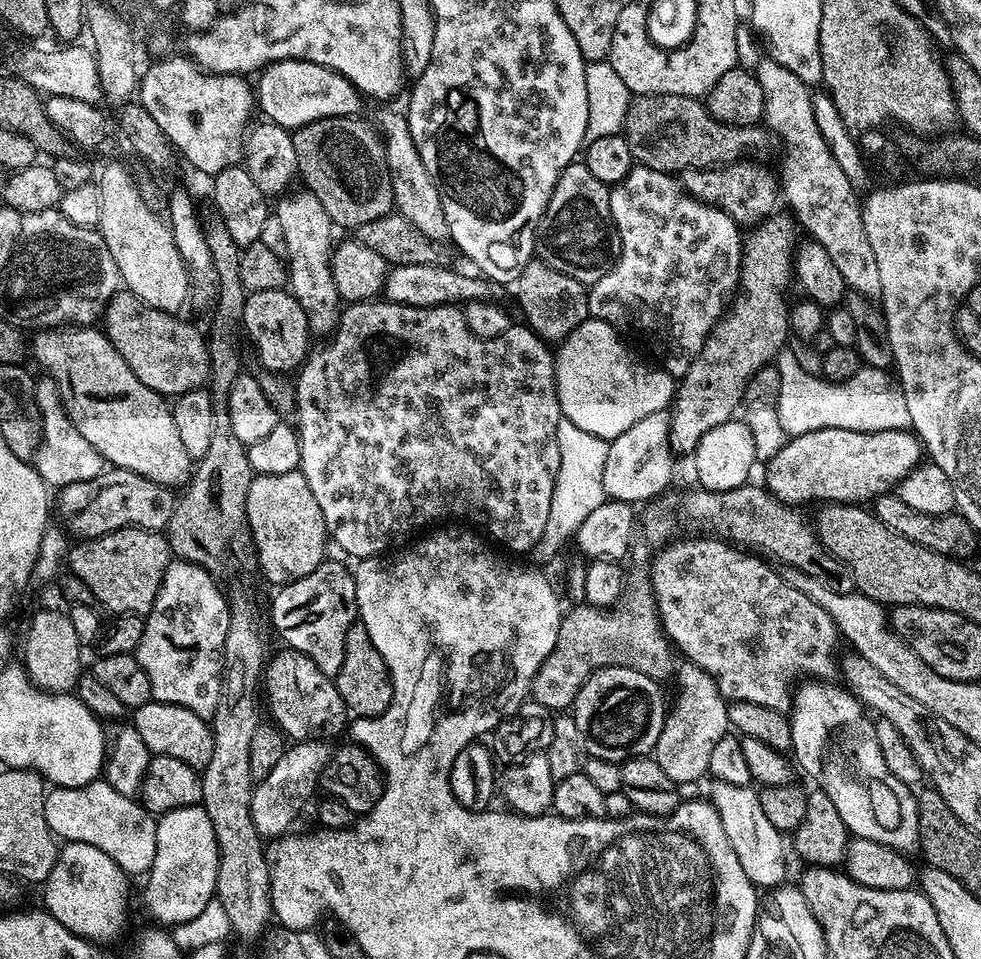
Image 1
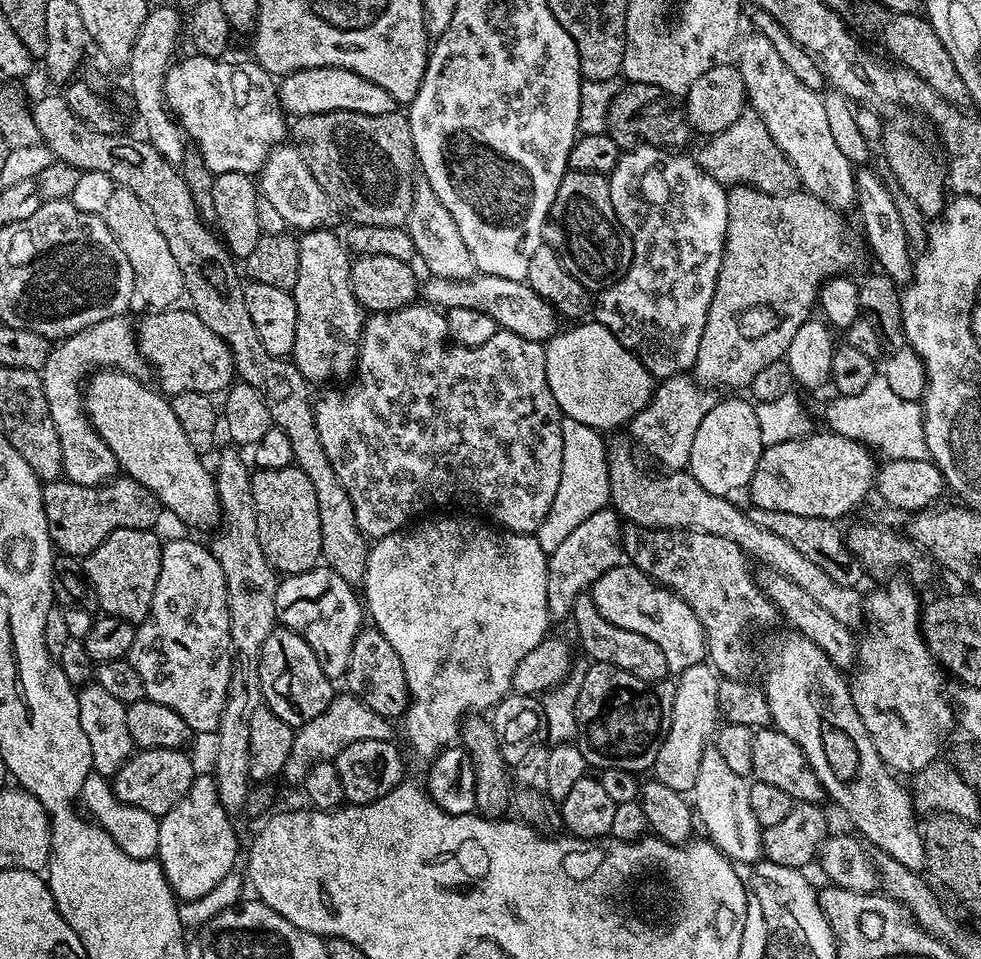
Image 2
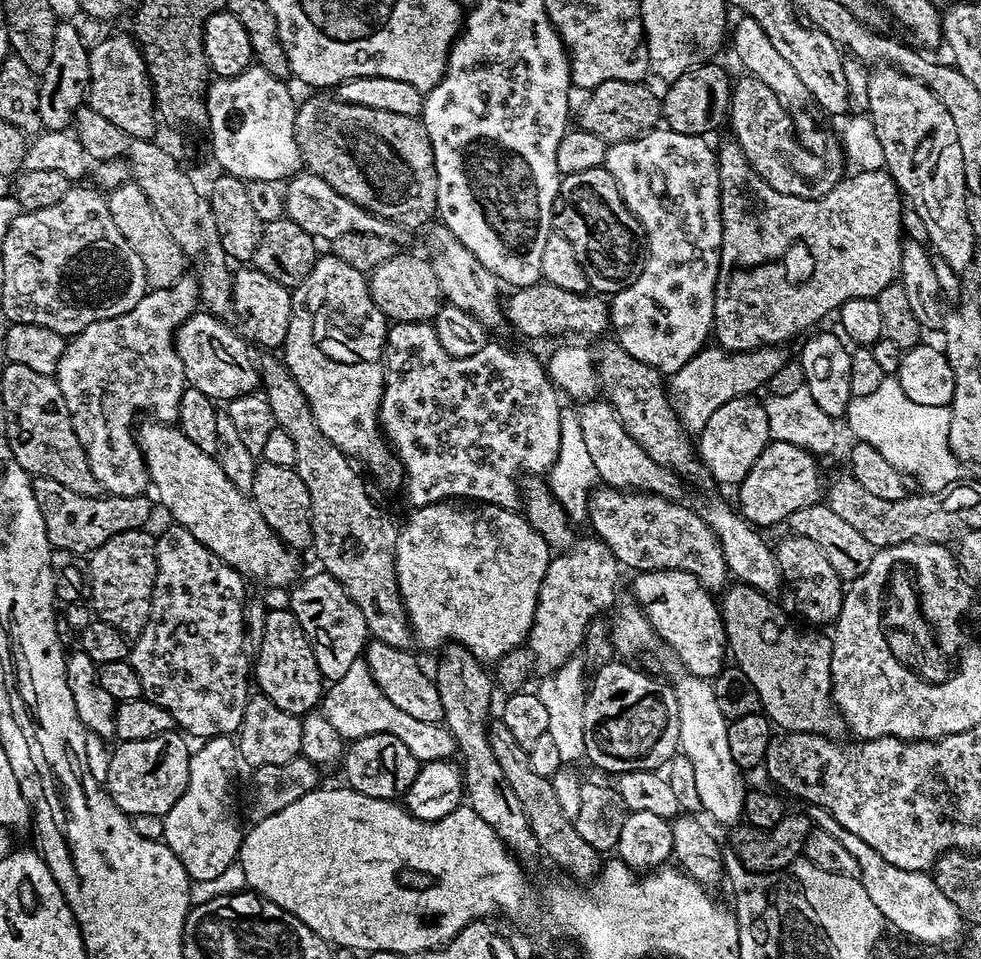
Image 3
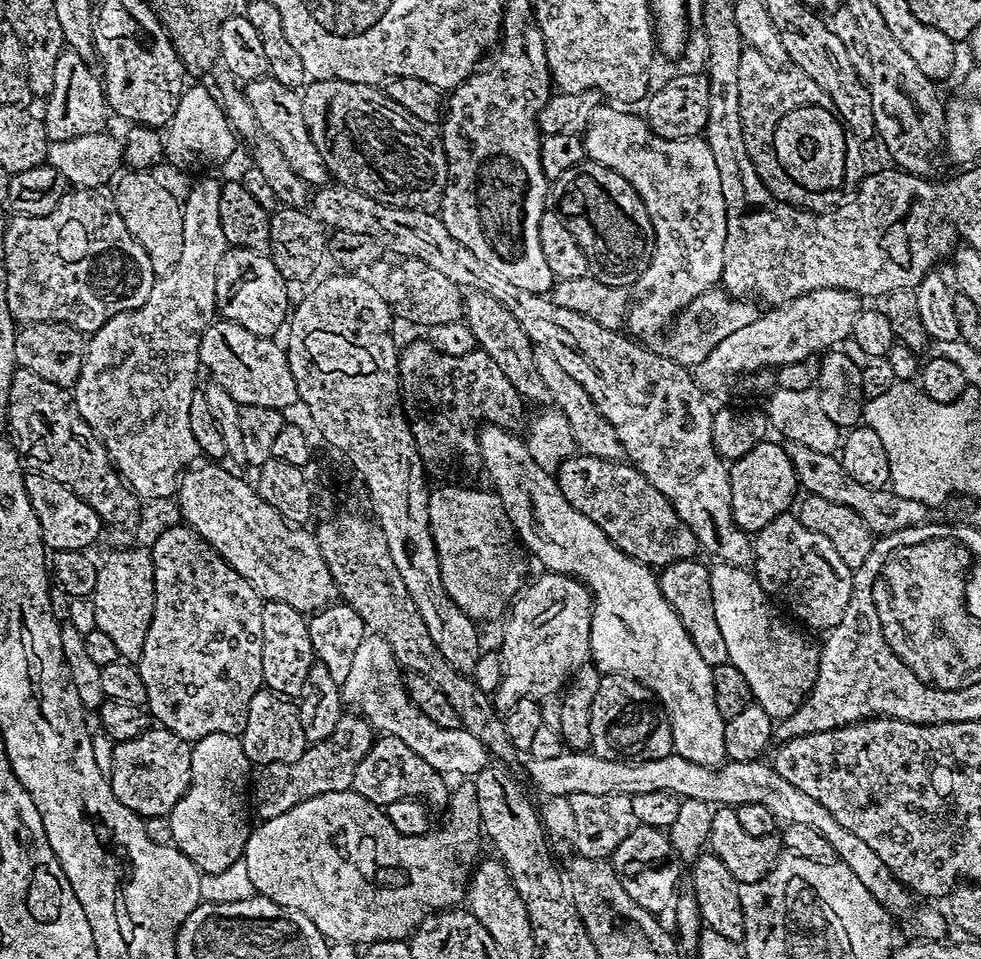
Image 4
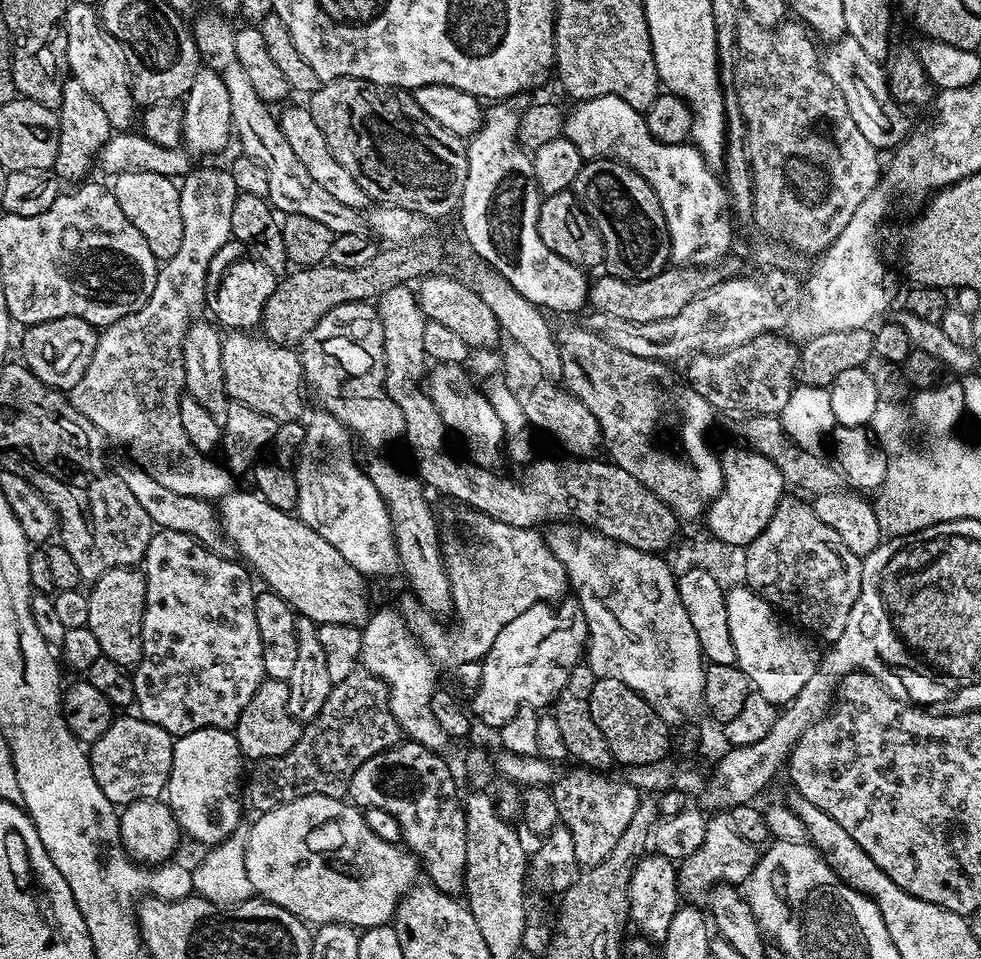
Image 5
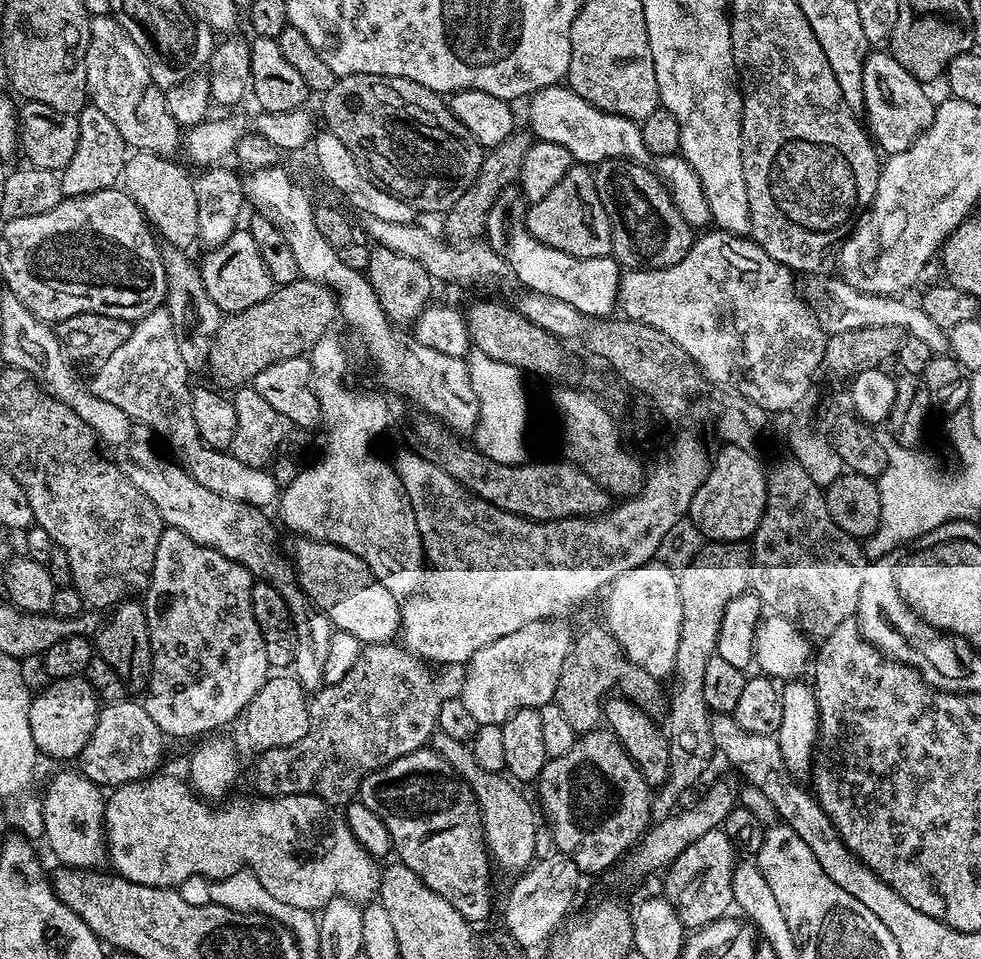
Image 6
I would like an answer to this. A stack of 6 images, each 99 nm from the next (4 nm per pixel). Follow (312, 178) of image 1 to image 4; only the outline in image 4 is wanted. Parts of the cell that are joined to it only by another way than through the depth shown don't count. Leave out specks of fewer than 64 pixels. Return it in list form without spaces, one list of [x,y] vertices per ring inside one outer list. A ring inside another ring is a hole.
[[[312,80],[302,92],[302,118],[333,181],[357,188],[362,194],[395,208],[436,210],[443,205],[450,173],[441,129],[436,124],[422,122],[422,118],[414,118],[414,114],[398,106],[383,87],[341,80]]]

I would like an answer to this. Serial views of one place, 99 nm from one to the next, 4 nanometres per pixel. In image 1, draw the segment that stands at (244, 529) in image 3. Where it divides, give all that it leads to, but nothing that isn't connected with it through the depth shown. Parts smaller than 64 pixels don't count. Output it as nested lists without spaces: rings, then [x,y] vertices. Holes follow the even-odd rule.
[[[80,326],[75,330],[40,330],[35,333],[35,336],[30,344],[31,355],[34,357],[34,360],[36,356],[37,362],[44,367],[43,371],[51,376],[60,387],[60,397],[64,400],[64,409],[68,411],[68,417],[74,422],[78,434],[82,434],[82,438],[86,438],[86,442],[90,442],[90,446],[94,446],[94,450],[98,450],[98,454],[103,460],[111,467],[125,468],[142,478],[150,478],[150,482],[158,482],[164,488],[173,490],[183,489],[188,481],[192,479],[194,462],[186,454],[186,449],[182,446],[182,437],[178,435],[178,430],[174,427],[174,414],[169,401],[150,389],[149,386],[144,386],[142,382],[138,382],[138,374],[134,374],[134,370],[130,370],[130,366],[122,358],[122,354],[118,354],[118,350],[114,350],[114,346],[109,342],[103,331],[97,330],[92,326]]]

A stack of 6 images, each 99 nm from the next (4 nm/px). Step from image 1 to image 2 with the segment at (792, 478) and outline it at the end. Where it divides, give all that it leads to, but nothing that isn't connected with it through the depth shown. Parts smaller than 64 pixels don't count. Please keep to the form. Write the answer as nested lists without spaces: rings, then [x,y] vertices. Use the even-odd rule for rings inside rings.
[[[823,431],[765,447],[746,487],[755,507],[840,522],[867,498],[868,492],[870,496],[876,482],[877,457],[866,444]]]

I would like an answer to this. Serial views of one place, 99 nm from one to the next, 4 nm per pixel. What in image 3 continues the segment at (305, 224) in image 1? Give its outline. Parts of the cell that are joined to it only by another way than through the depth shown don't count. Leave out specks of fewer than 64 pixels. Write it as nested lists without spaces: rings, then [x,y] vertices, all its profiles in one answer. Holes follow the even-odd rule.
[[[325,254],[325,256],[321,255],[317,259],[315,266],[310,270],[310,274],[306,274],[305,280],[296,288],[291,289],[291,294],[290,330],[286,330],[282,359],[284,365],[290,370],[294,382],[298,382],[302,394],[306,394],[306,402],[310,402],[310,410],[314,410],[314,422],[318,422],[318,430],[322,430],[322,434],[326,434],[326,438],[330,438],[330,442],[334,442],[334,446],[338,446],[338,450],[342,450],[350,458],[355,458],[361,465],[364,463],[368,467],[369,473],[367,472],[367,475],[369,477],[372,475],[382,487],[399,489],[404,483],[404,467],[400,465],[400,460],[393,452],[392,445],[385,440],[384,434],[380,430],[380,403],[384,393],[384,343],[388,337],[390,321],[388,317],[382,314],[382,310],[378,310],[378,306],[370,294],[368,276],[354,270],[354,266],[346,266],[346,262],[342,262],[342,258]]]

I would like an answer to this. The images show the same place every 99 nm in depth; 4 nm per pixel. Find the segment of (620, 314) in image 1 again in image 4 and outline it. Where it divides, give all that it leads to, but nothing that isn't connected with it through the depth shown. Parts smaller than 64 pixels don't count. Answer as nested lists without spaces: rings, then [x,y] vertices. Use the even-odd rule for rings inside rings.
[[[616,106],[608,107],[612,108],[601,107],[593,116],[584,136],[584,151],[591,163],[601,164],[622,174],[626,182],[634,186],[650,214],[656,235],[656,250],[652,253],[652,261],[645,270],[642,281],[643,287],[648,287],[648,293],[637,304],[635,301],[631,305],[626,317],[626,328],[636,338],[656,335],[659,337],[690,302],[694,302],[699,295],[706,294],[721,283],[726,250],[726,202],[722,198],[722,182],[718,179],[718,166],[714,163],[714,154],[710,154],[710,146],[702,138],[662,138],[652,132],[652,127],[643,115],[631,116],[628,113],[631,111],[621,110]]]

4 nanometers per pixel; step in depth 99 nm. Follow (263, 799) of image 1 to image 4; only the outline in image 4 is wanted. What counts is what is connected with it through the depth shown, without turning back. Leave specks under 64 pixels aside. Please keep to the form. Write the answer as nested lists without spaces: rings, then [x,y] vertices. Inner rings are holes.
[[[365,634],[354,654],[350,675],[347,676],[346,682],[340,685],[340,699],[345,705],[353,704],[356,707],[353,709],[363,716],[377,733],[402,738],[402,742],[406,742],[406,746],[410,746],[410,750],[414,750],[414,754],[418,754],[418,758],[430,762],[430,766],[434,766],[434,770],[438,770],[441,774],[457,772],[460,778],[472,778],[477,772],[489,767],[488,748],[482,742],[478,742],[478,738],[465,734],[460,728],[447,728],[438,726],[438,722],[430,722],[430,718],[424,716],[420,705],[414,702],[410,692],[404,689],[404,680],[400,675],[402,675],[402,669],[396,663],[396,658],[388,643],[381,636]]]

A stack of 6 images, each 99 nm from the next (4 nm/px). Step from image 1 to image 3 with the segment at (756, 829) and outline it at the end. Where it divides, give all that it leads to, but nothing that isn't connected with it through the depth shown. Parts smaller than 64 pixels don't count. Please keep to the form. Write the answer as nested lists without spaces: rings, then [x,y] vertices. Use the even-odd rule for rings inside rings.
[[[680,674],[676,684],[671,685],[672,693],[678,702],[678,722],[680,723],[679,751],[694,766],[695,785],[698,797],[705,813],[709,812],[720,824],[735,825],[744,814],[745,773],[730,758],[730,740],[728,738],[728,721],[718,710],[714,690],[709,681]]]

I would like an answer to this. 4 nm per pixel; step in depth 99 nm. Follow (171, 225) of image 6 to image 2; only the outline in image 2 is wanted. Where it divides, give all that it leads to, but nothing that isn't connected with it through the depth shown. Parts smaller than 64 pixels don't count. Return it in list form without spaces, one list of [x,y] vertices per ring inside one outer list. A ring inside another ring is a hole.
[[[117,187],[110,194],[103,218],[130,261],[130,270],[134,270],[135,295],[139,299],[141,296],[152,310],[173,307],[179,301],[176,299],[185,295],[182,270],[178,270],[178,262],[174,262],[174,254],[170,254],[170,246],[166,246],[166,238],[162,238],[162,230],[158,230],[147,206],[129,188]]]

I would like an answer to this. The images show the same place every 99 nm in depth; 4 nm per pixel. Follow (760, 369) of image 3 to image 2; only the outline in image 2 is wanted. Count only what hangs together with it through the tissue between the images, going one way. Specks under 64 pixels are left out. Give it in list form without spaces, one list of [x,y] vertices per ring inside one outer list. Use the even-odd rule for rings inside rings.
[[[681,374],[672,376],[668,380],[660,380],[655,385],[652,399],[648,401],[647,406],[630,422],[631,439],[639,447],[641,444],[658,463],[664,464],[660,466],[665,469],[687,469],[695,431],[717,401],[717,397],[709,389],[697,383],[691,375]]]

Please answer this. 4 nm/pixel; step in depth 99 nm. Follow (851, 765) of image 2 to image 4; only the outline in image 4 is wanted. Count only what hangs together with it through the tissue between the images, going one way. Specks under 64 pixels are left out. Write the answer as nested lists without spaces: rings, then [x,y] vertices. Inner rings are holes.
[[[718,562],[711,567],[710,574],[714,614],[722,638],[725,639],[729,663],[742,671],[742,676],[751,686],[753,699],[763,706],[773,720],[788,717],[800,708],[802,701],[812,691],[813,684],[817,680],[817,670],[820,665],[819,647],[814,646],[799,627],[796,629],[792,625],[786,624],[778,615],[774,614],[770,608],[771,597],[768,597],[762,590],[753,571]]]

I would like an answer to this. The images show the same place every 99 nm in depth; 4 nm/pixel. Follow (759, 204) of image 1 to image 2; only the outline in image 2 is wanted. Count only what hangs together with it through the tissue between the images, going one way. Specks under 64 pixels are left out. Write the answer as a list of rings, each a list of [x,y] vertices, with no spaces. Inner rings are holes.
[[[745,110],[738,122],[717,136],[711,137],[701,152],[695,153],[695,158],[703,172],[708,172],[719,184],[731,186],[733,184],[750,184],[753,188],[760,188],[763,192],[773,194],[792,194],[797,191],[798,177],[794,166],[778,150],[774,138],[770,138],[770,130],[766,130],[766,122],[752,110]]]

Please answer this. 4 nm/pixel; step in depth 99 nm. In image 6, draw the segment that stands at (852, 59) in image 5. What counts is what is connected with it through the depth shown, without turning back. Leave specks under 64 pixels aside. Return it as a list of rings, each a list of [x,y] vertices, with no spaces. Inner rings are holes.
[[[887,50],[869,51],[864,60],[862,70],[862,90],[864,91],[864,112],[866,128],[881,153],[893,156],[906,150],[930,126],[936,113],[934,100],[928,97],[923,83],[906,70],[906,66],[898,66],[892,53]]]

